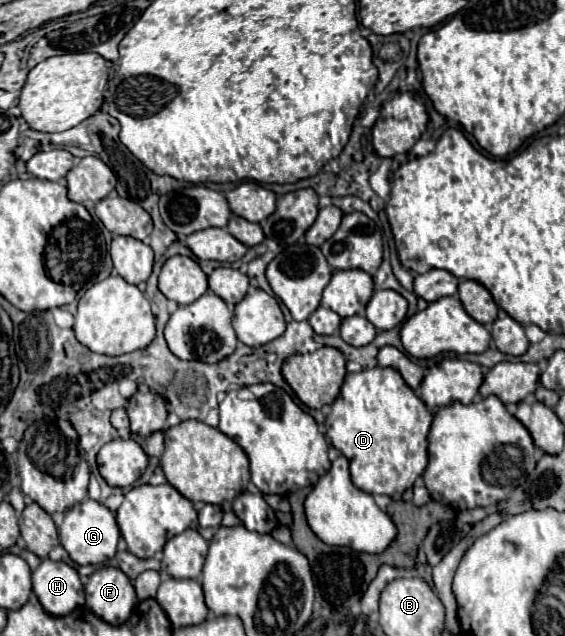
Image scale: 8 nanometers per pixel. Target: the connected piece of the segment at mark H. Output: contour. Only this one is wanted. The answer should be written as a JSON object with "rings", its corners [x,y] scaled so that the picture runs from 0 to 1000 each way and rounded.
{"rings":[[[76,879],[58,898],[58,932],[83,964],[112,970],[150,948],[150,929],[140,904],[119,885]]]}

